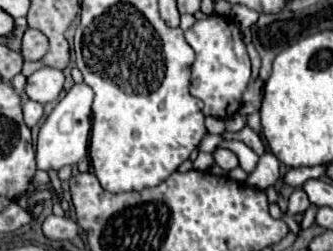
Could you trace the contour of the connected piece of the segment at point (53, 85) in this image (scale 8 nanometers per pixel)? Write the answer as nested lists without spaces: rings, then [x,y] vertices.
[[[38,69],[36,73],[32,73],[26,81],[26,95],[32,101],[38,103],[48,103],[48,101],[56,101],[56,97],[60,95],[64,87],[64,75],[58,69]]]

